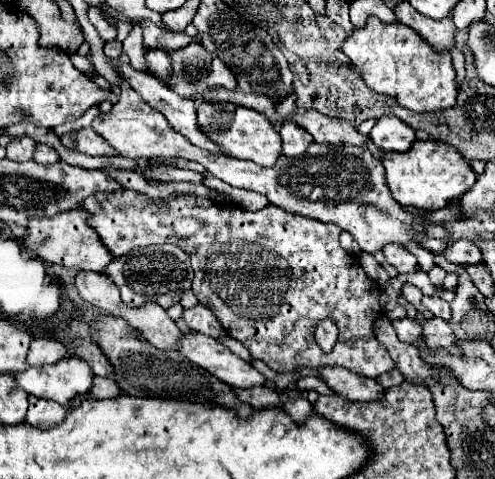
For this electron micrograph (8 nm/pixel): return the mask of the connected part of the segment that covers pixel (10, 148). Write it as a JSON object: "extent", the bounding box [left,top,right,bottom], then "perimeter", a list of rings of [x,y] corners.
{"extent":[7,136,35,162],"perimeter":[[[21,136],[21,138],[13,138],[9,144],[7,144],[7,158],[15,160],[15,162],[25,162],[25,160],[31,160],[33,158],[33,152],[35,152],[35,140],[29,138],[29,136]]]}

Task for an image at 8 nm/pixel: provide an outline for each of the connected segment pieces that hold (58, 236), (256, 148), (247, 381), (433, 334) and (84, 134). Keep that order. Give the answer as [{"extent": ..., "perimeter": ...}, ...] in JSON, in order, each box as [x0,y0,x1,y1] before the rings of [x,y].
[{"extent":[25,210,115,272],"perimeter":[[[69,210],[65,214],[55,214],[53,218],[31,218],[27,230],[29,234],[25,238],[25,246],[37,258],[49,264],[59,264],[65,268],[81,268],[91,272],[105,272],[105,266],[115,258],[113,254],[109,254],[99,234],[89,226],[89,212],[85,210]]]},{"extent":[197,104,281,166],"perimeter":[[[199,104],[197,120],[201,130],[219,146],[227,150],[229,156],[239,160],[251,160],[259,166],[273,166],[281,156],[281,136],[275,126],[259,112],[237,106],[237,104]]]},{"extent":[179,334,265,390],"perimeter":[[[185,334],[179,352],[229,386],[247,390],[265,384],[265,376],[261,372],[205,334]]]},{"extent":[423,318,457,354],"perimeter":[[[431,318],[427,320],[427,324],[423,324],[423,336],[425,336],[425,344],[431,350],[449,350],[451,354],[457,352],[457,344],[455,344],[455,334],[453,330],[449,330],[449,324],[441,318]]]},{"extent":[61,128,117,156],"perimeter":[[[81,128],[69,134],[61,136],[63,146],[89,154],[89,156],[117,156],[117,150],[113,150],[113,146],[109,146],[109,142],[105,142],[105,138],[101,138],[93,128]]]}]

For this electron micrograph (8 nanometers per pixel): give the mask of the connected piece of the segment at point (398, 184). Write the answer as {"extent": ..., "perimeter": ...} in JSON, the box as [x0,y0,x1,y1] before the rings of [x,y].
{"extent":[383,140,477,210],"perimeter":[[[417,140],[407,152],[385,152],[383,166],[393,198],[401,206],[415,206],[421,210],[439,210],[441,206],[449,206],[449,202],[459,200],[461,194],[471,190],[477,180],[477,174],[465,158],[461,158],[461,154],[457,154],[457,150],[447,142],[437,140]]]}

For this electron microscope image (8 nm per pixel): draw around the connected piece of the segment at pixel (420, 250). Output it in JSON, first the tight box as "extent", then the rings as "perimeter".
{"extent":[405,246,433,272],"perimeter":[[[405,246],[405,250],[409,250],[409,252],[415,254],[421,270],[429,272],[433,268],[433,252],[429,252],[427,248],[423,248],[423,246]]]}

